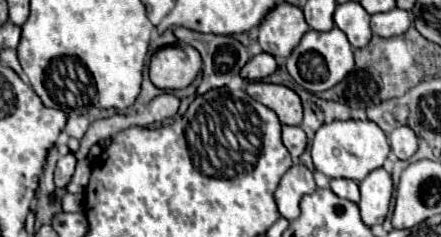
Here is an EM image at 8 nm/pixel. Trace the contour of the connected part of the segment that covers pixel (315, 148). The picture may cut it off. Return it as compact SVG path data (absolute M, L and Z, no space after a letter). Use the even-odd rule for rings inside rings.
M334 120L322 124L312 142L312 160L318 172L328 178L350 178L364 180L372 170L380 168L390 152L388 140L378 124L372 120Z

